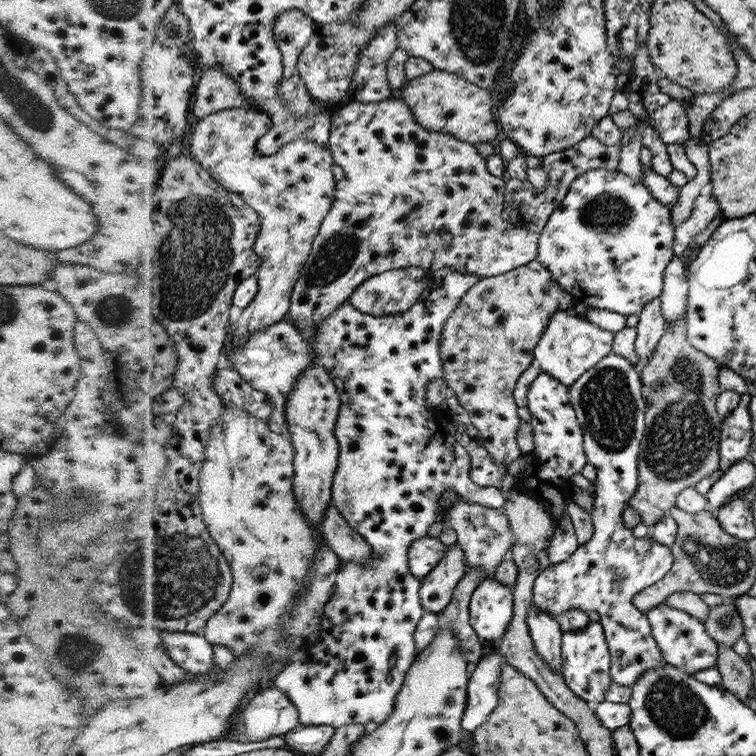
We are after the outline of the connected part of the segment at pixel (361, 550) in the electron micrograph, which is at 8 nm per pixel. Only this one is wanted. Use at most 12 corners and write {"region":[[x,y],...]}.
{"region":[[334,505],[324,535],[342,561],[367,565],[376,551]]}

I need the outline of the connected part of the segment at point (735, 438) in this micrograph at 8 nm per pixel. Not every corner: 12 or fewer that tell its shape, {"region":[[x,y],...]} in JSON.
{"region":[[749,393],[722,418],[719,468],[694,486],[705,495],[748,456],[753,437]]}

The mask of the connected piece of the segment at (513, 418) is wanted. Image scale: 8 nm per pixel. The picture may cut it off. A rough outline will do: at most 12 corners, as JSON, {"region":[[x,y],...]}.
{"region":[[536,259],[480,278],[442,379],[495,463],[522,456],[519,378],[576,299]]}

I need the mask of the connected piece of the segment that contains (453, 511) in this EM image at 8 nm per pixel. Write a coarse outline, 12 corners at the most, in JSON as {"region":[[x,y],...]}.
{"region":[[460,497],[445,520],[467,566],[494,578],[514,541],[503,507]]}

